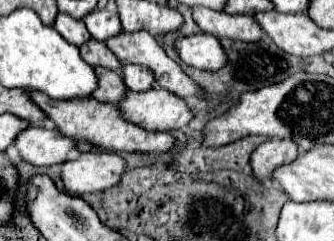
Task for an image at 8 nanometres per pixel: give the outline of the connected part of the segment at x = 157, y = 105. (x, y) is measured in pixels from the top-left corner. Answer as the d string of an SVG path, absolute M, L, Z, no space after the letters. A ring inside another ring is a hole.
M128 90L118 106L124 118L144 130L176 130L192 120L186 102L168 90Z

